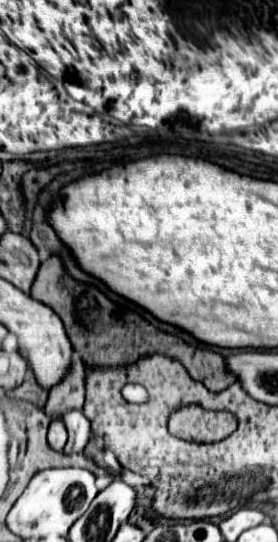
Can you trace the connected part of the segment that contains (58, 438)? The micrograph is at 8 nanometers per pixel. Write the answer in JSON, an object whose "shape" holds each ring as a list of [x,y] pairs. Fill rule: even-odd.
{"shape":[[[52,421],[50,429],[48,429],[48,443],[50,443],[50,447],[54,447],[56,451],[62,451],[64,445],[66,445],[66,439],[68,439],[68,433],[66,433],[64,423],[62,421]]]}

